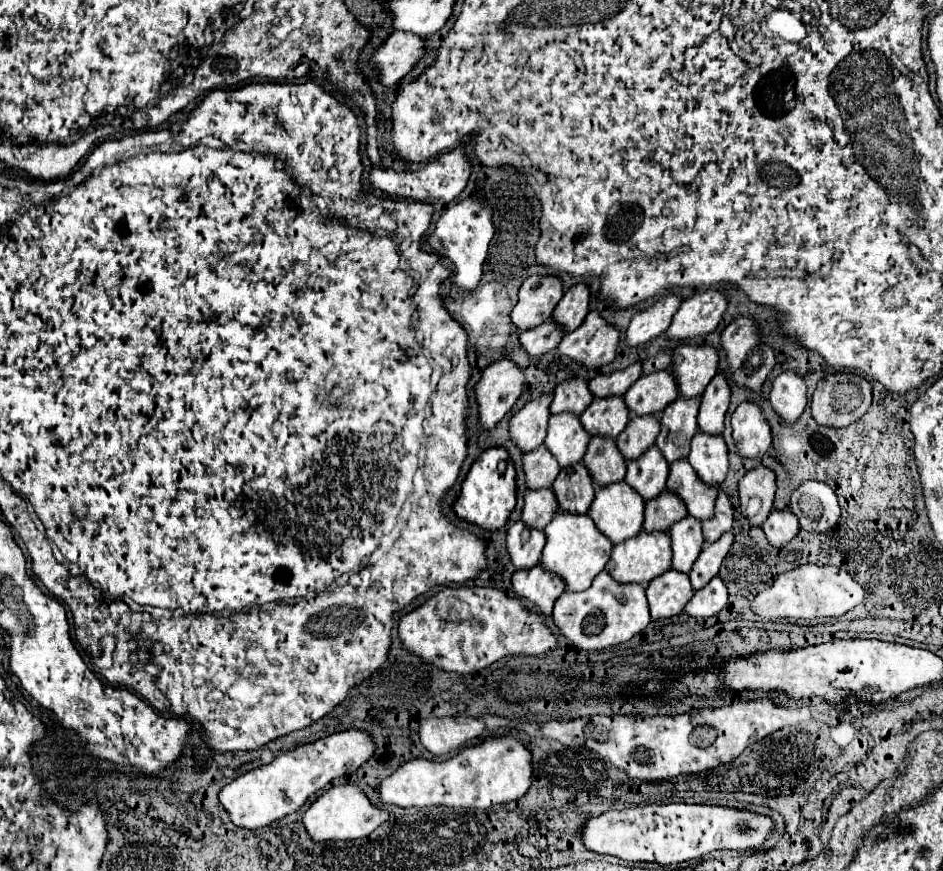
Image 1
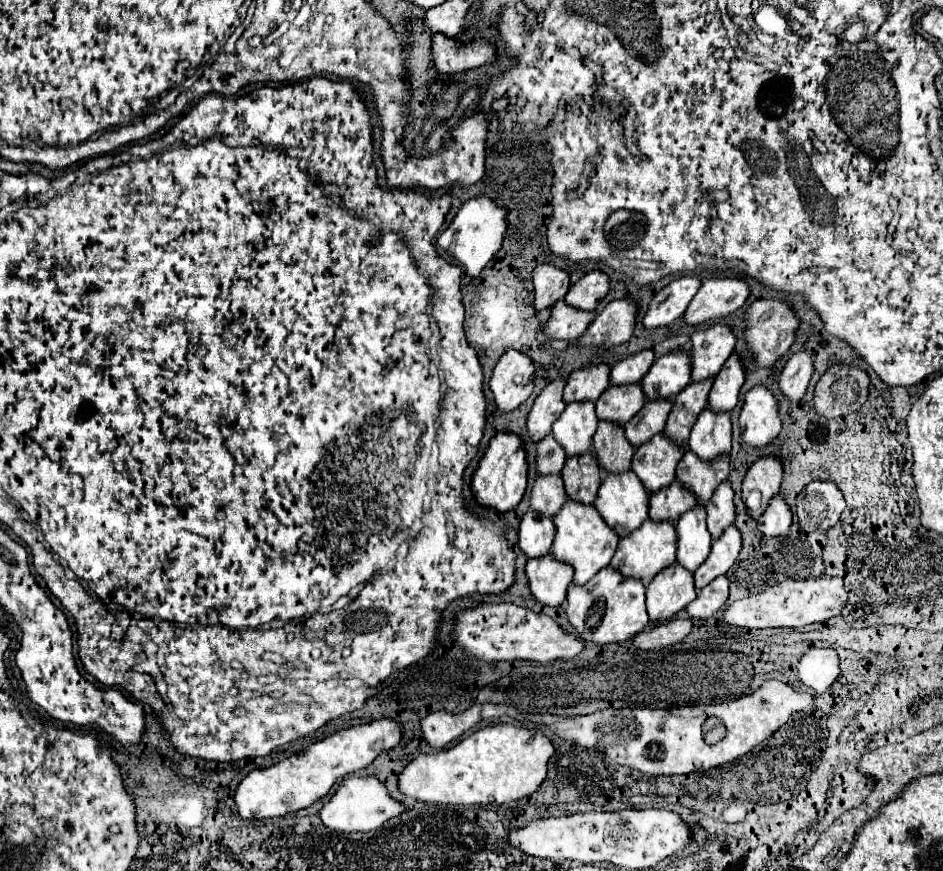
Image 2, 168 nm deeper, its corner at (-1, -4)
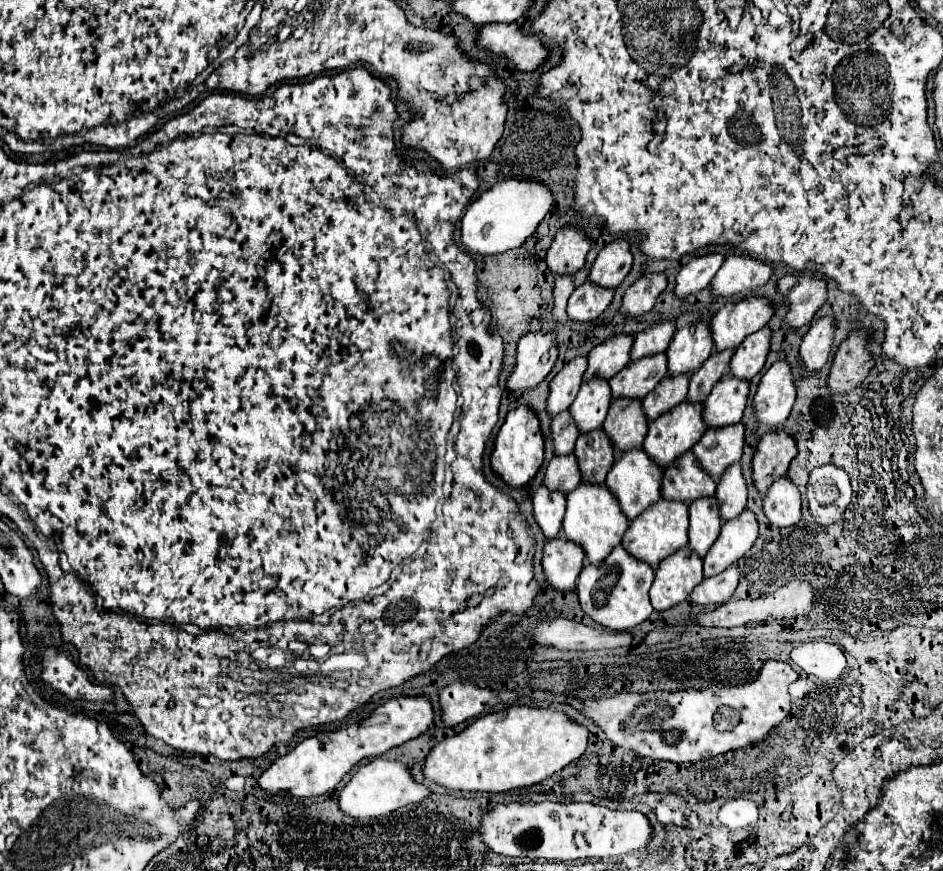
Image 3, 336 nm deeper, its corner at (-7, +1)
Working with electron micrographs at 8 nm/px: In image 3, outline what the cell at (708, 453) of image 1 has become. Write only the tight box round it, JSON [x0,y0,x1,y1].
[703,376,749,428]

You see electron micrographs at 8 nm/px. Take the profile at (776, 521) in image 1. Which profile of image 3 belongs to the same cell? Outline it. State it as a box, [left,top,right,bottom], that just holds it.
[763,476,801,526]

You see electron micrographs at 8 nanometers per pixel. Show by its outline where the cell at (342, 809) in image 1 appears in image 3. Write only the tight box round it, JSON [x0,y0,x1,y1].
[339,758,431,820]

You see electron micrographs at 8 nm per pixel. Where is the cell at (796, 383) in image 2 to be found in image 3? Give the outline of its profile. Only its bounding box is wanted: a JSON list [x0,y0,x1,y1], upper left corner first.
[799,318,833,370]

